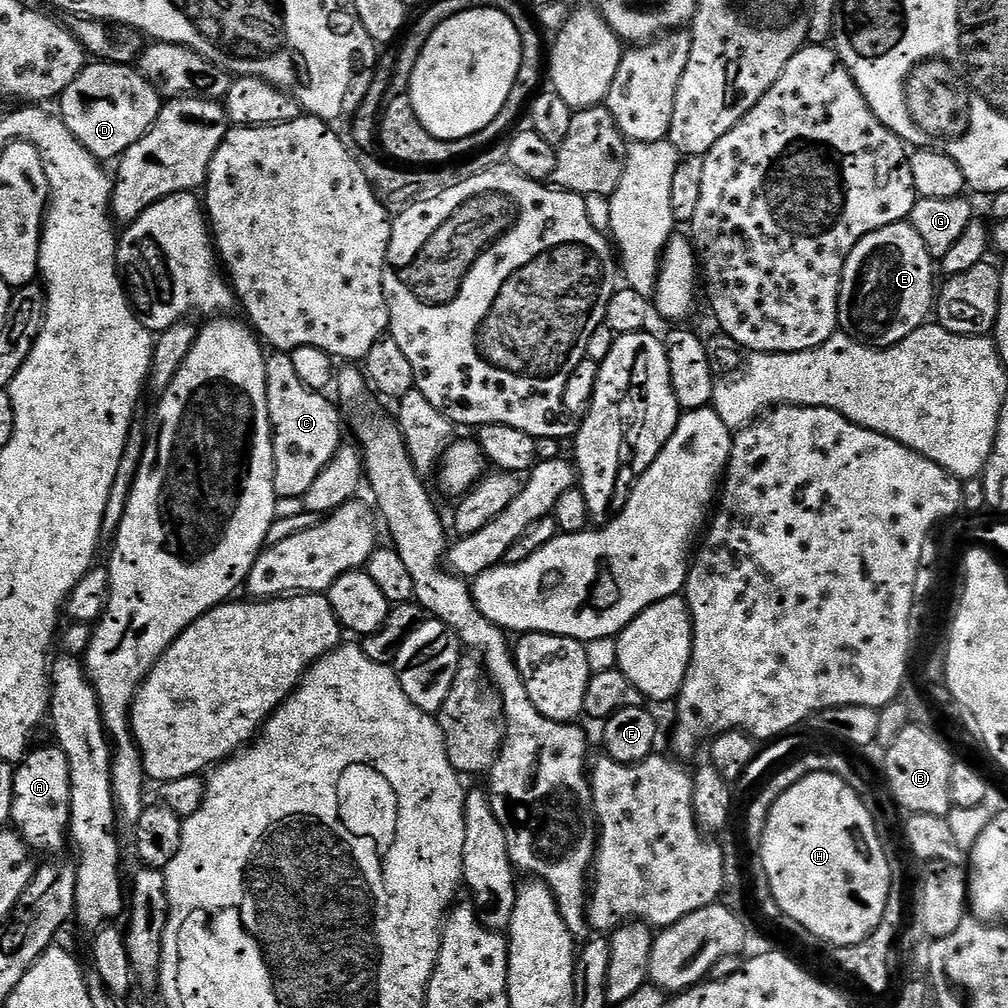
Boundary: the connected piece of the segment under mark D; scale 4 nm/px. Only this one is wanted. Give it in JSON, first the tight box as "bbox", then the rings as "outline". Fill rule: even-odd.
{"bbox":[58,62,162,162],"outline":[[[88,62],[84,69],[66,86],[58,98],[58,115],[66,122],[70,134],[90,150],[101,162],[115,161],[123,156],[134,142],[138,142],[154,126],[162,107],[162,97],[140,73],[139,67],[130,64]]]}

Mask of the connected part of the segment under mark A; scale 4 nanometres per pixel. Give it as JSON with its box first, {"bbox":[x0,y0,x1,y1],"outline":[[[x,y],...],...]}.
{"bbox":[11,747,70,854],"outline":[[[33,747],[14,768],[11,823],[36,854],[60,852],[70,844],[70,766],[63,750],[51,747]]]}

